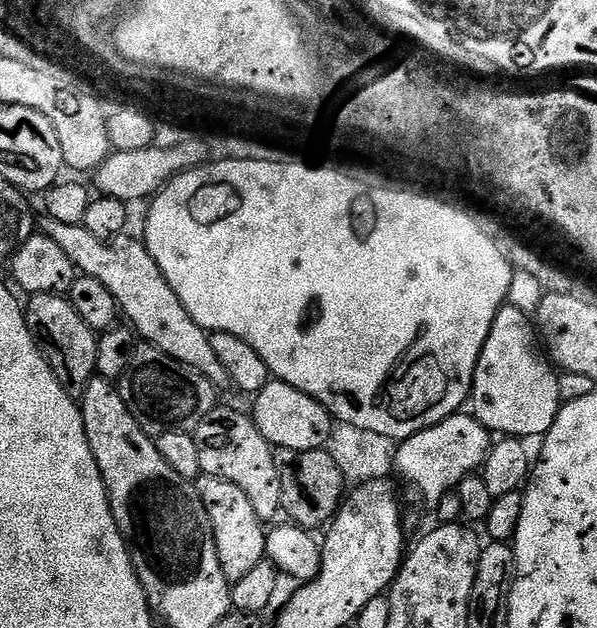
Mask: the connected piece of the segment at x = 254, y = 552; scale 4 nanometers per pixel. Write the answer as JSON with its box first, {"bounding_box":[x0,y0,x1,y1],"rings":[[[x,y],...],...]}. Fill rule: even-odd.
{"bounding_box":[194,475,267,582],"rings":[[[204,475],[199,476],[194,485],[200,494],[200,502],[204,502],[210,515],[212,534],[216,538],[216,554],[220,554],[220,570],[224,570],[232,582],[244,578],[244,574],[249,574],[255,566],[260,566],[262,560],[267,559],[264,521],[256,514],[248,494],[244,494],[240,486],[219,476]]]}

